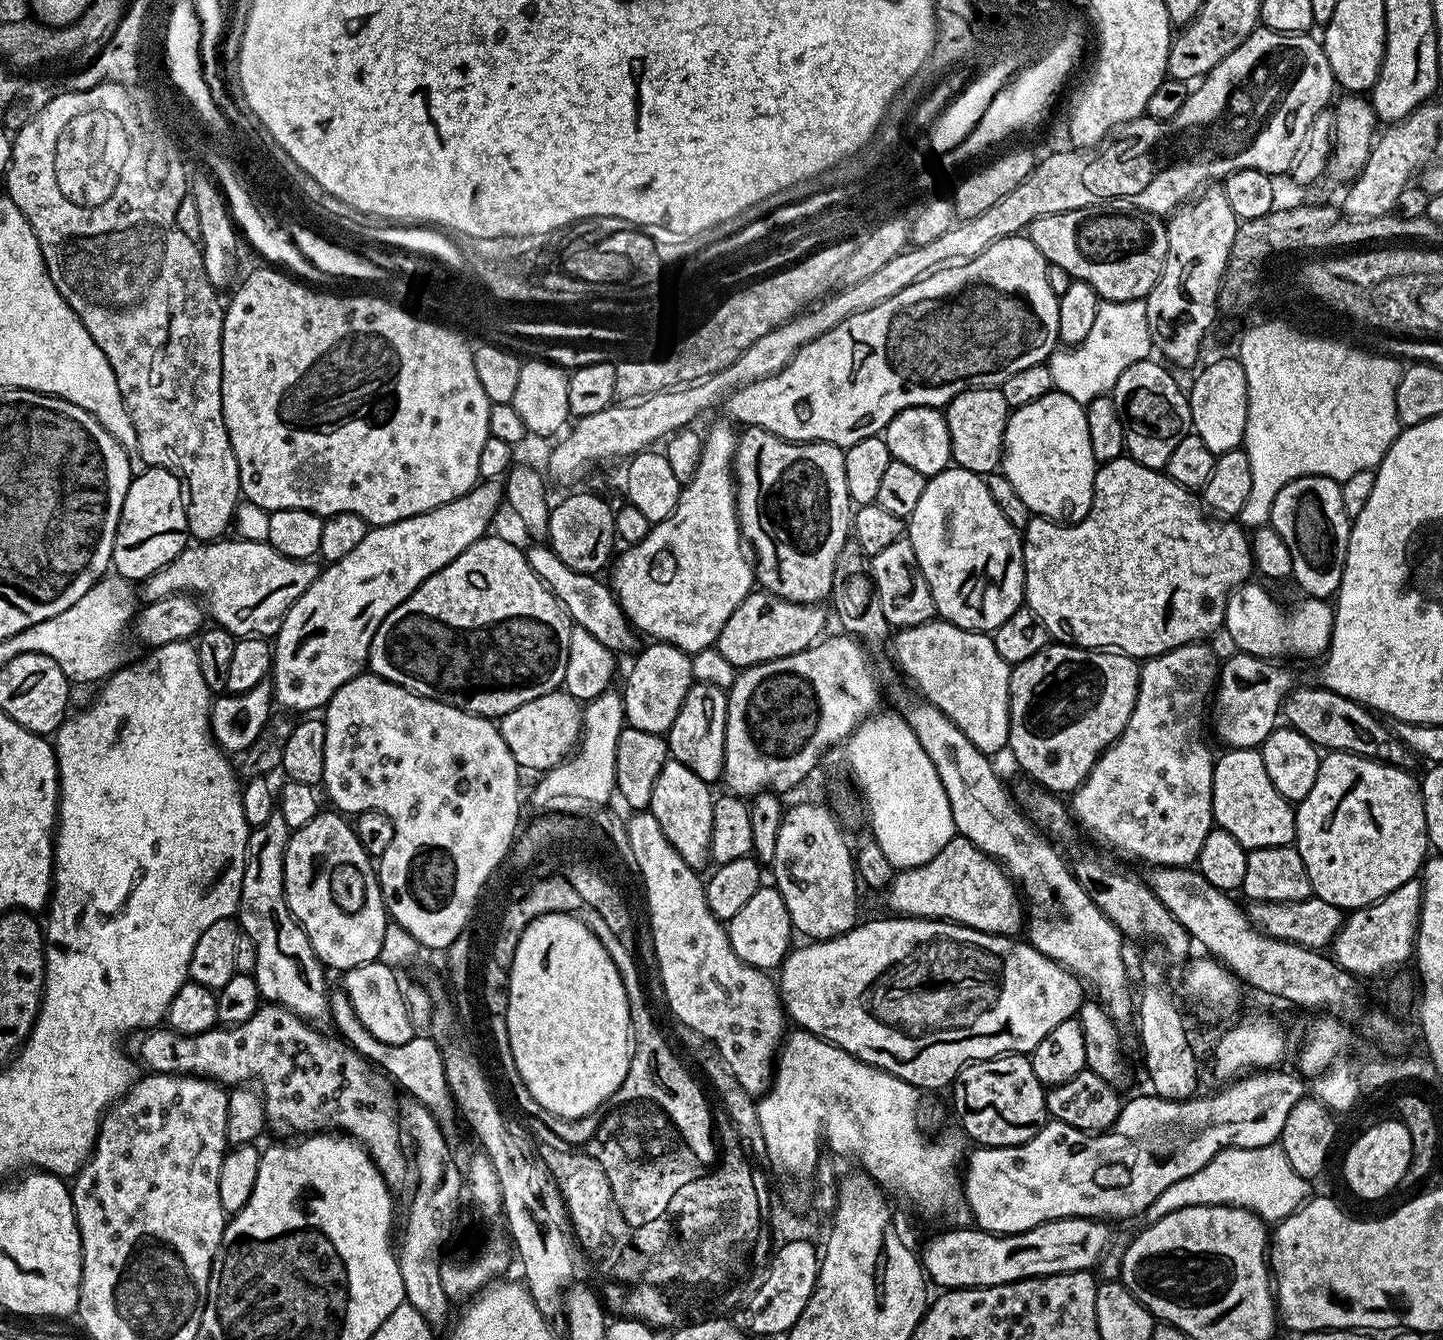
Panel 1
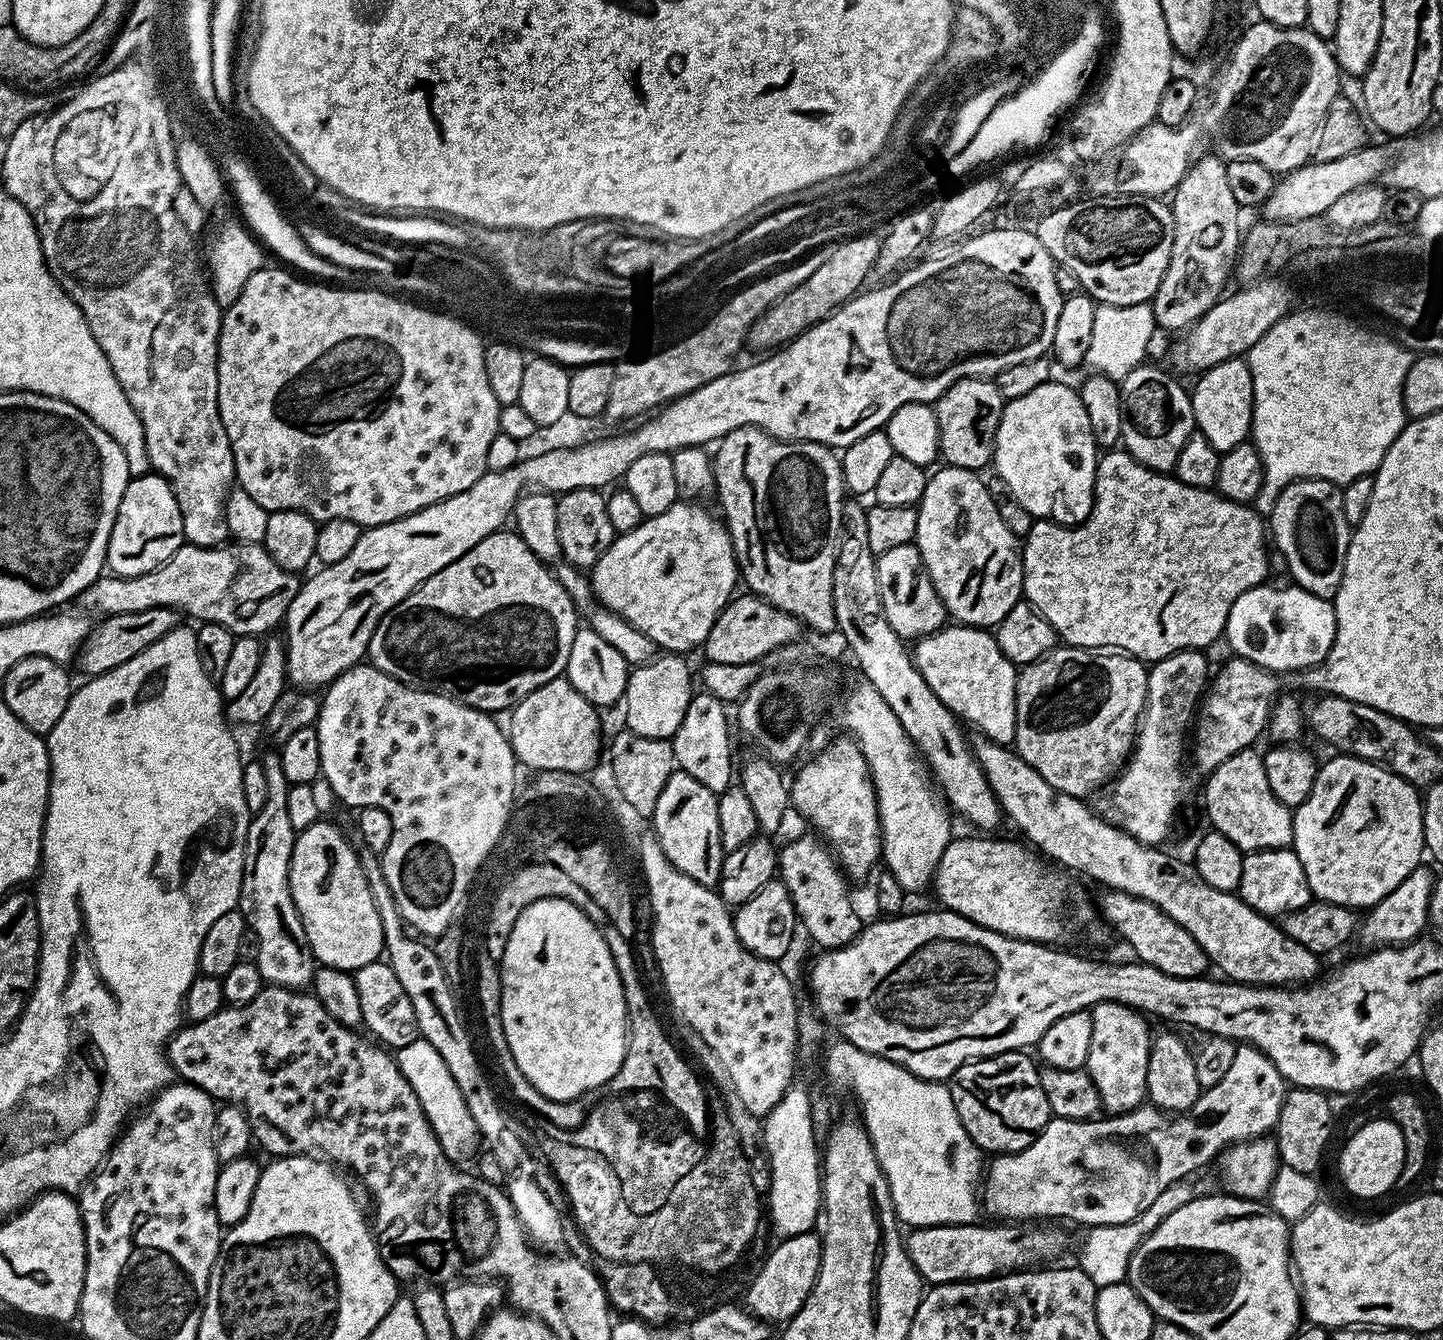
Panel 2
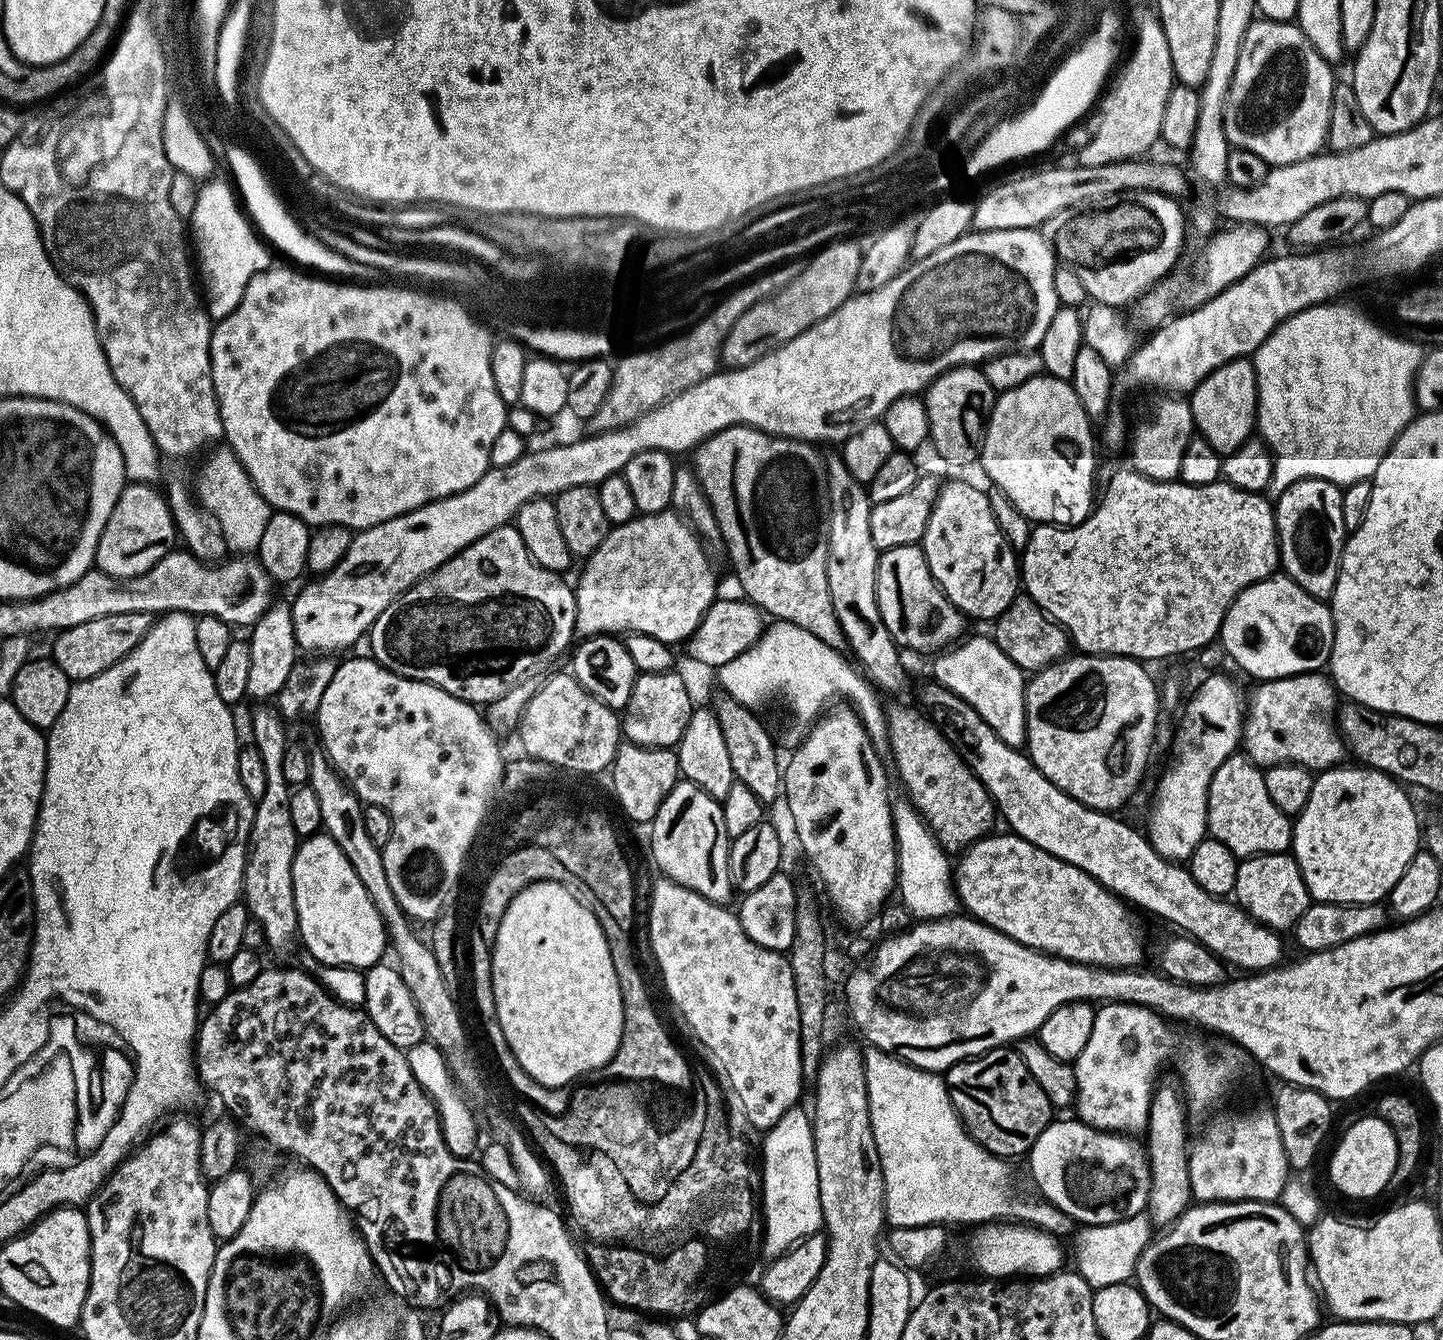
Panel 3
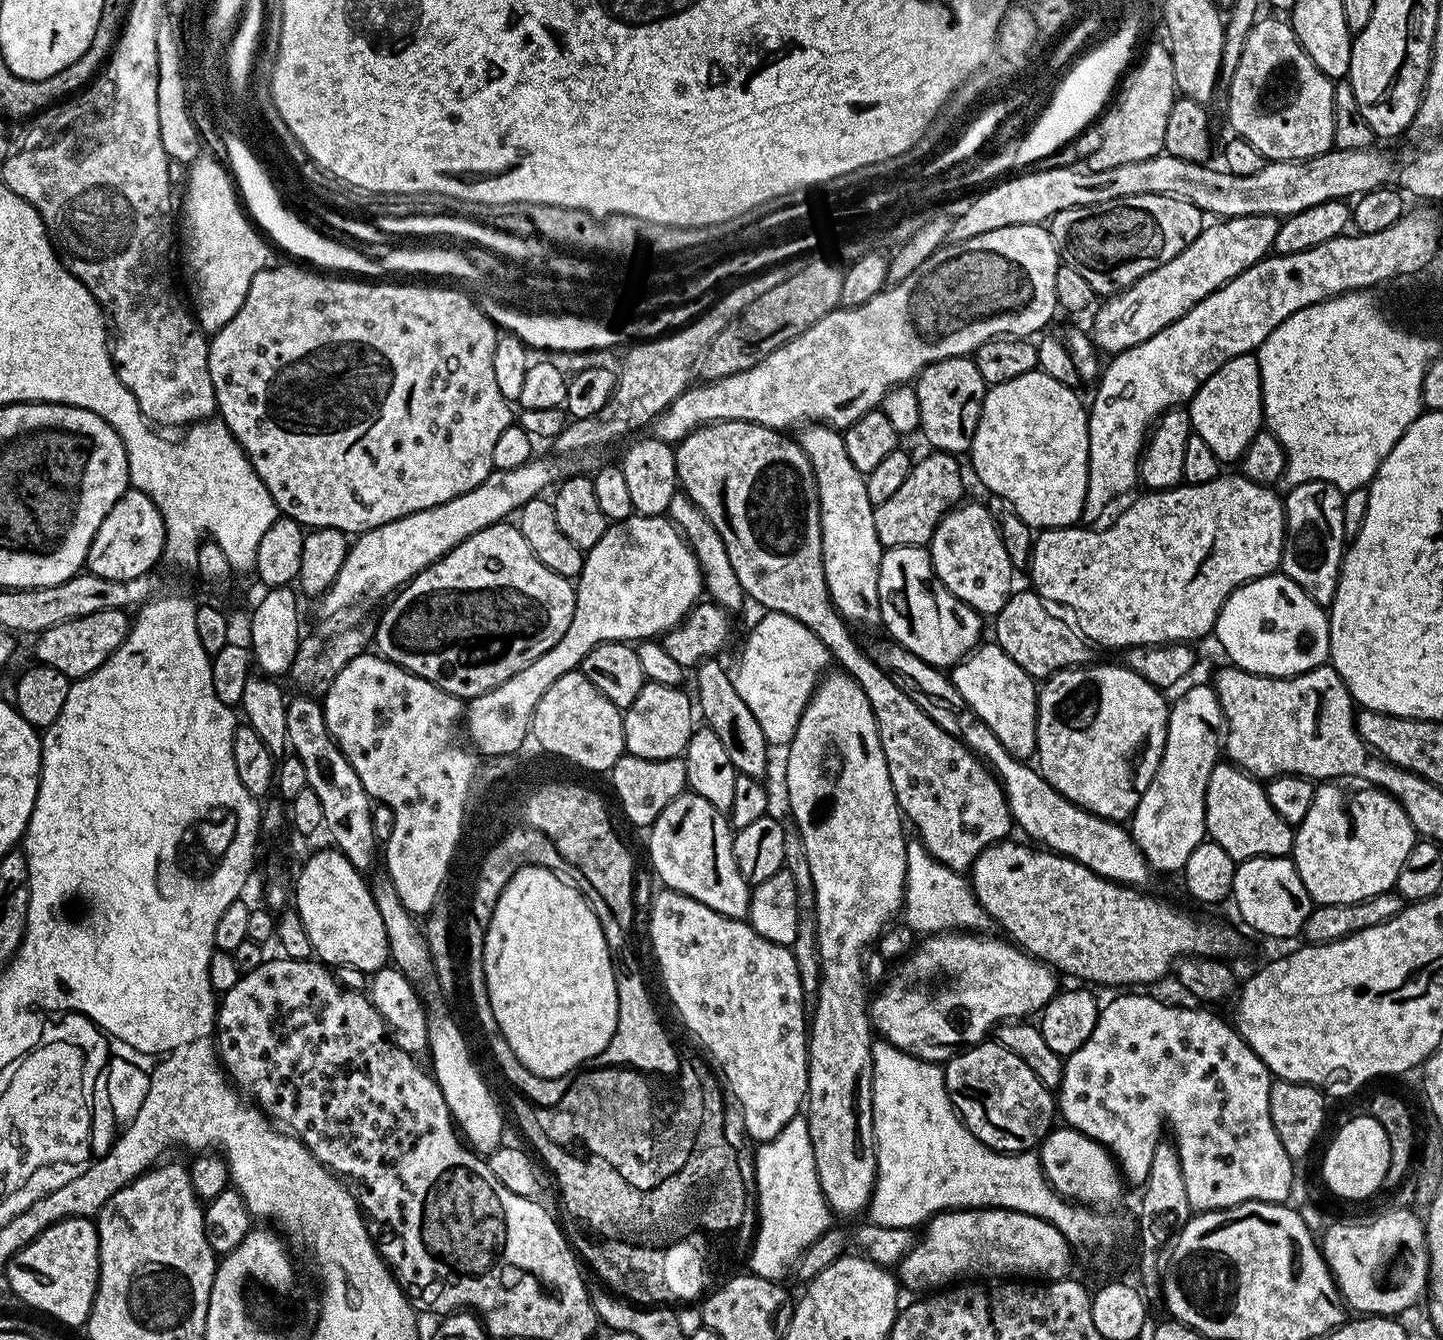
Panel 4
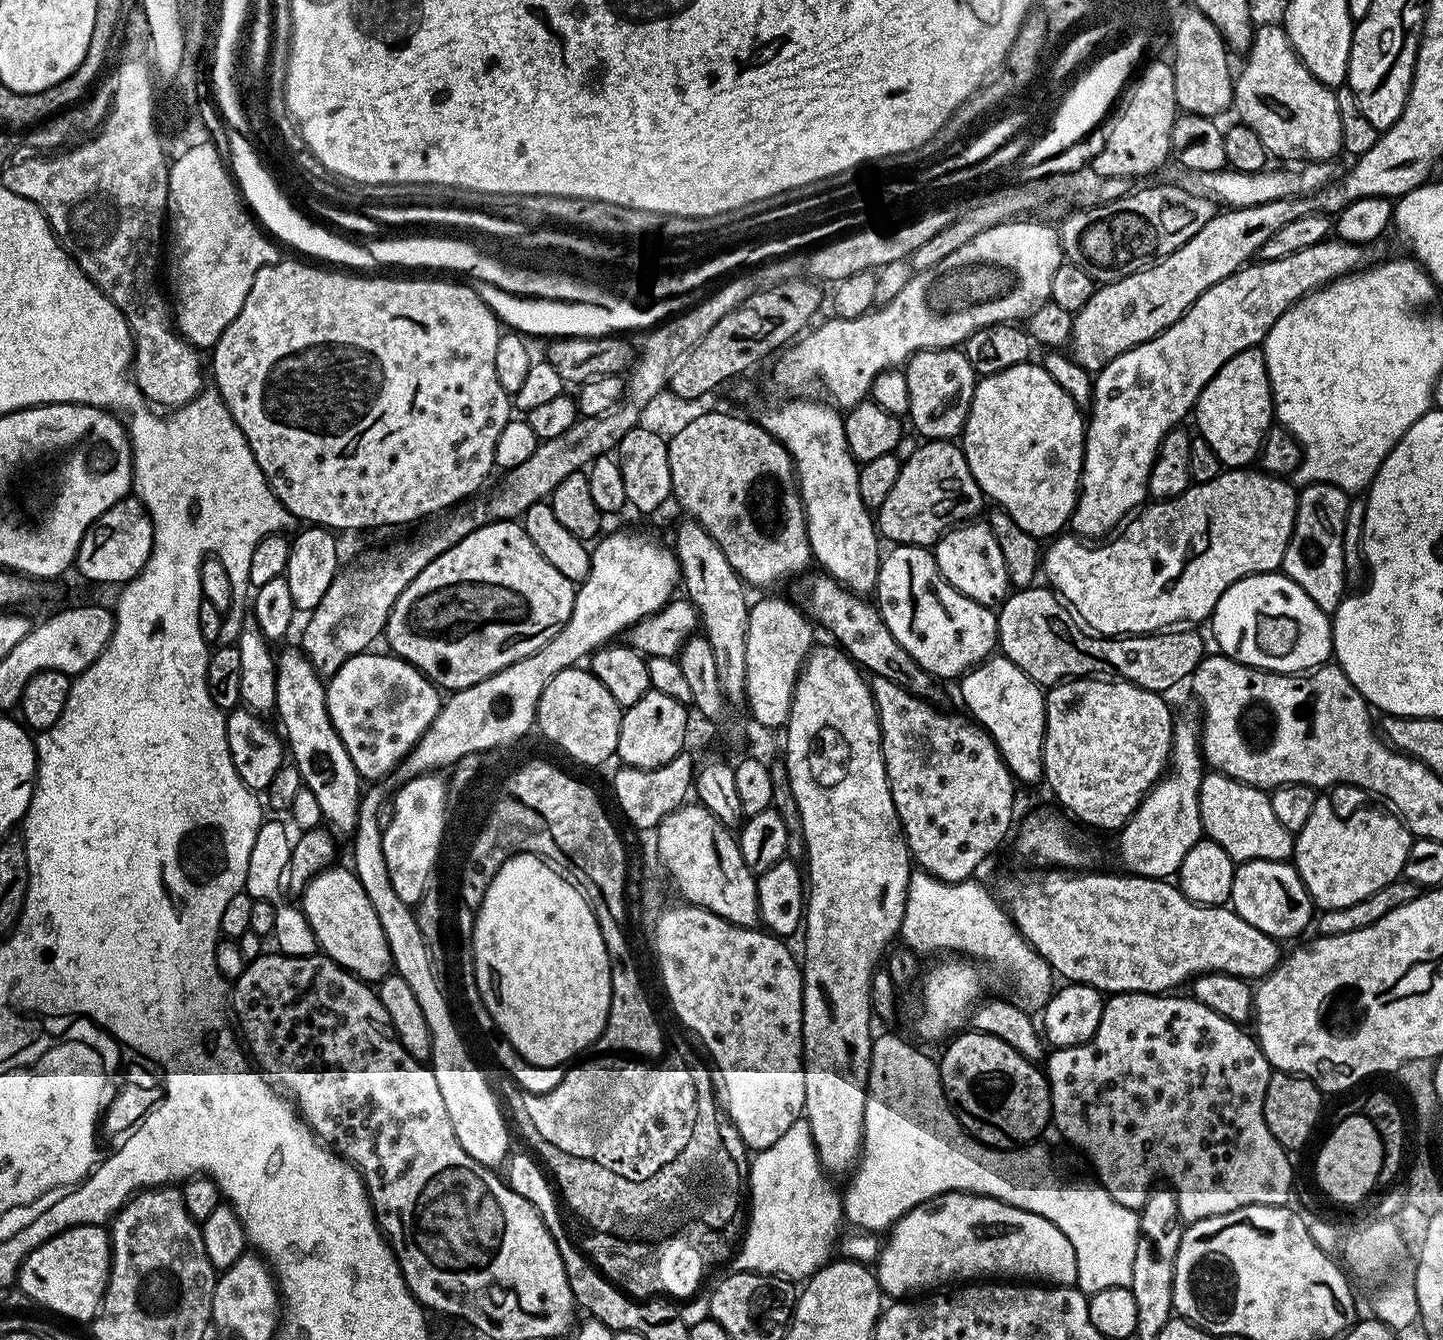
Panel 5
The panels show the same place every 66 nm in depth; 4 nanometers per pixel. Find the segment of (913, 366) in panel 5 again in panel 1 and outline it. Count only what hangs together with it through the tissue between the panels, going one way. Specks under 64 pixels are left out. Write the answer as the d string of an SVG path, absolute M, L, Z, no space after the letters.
M999 387L967 388L943 409L944 420L952 443L951 463L957 468L987 476L1001 467L1004 455L1004 431L1008 425L1010 409L1002 398Z

